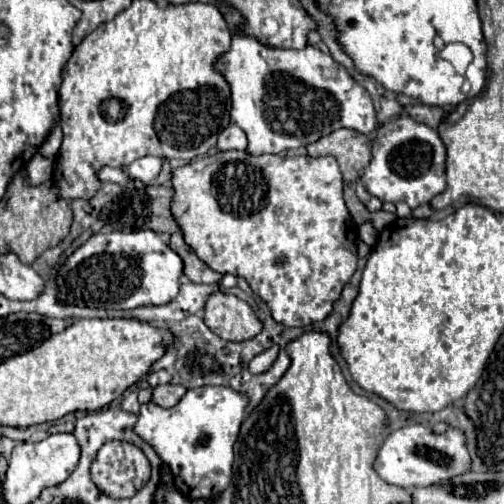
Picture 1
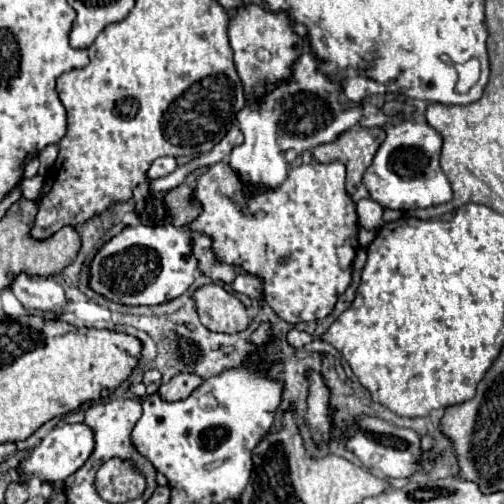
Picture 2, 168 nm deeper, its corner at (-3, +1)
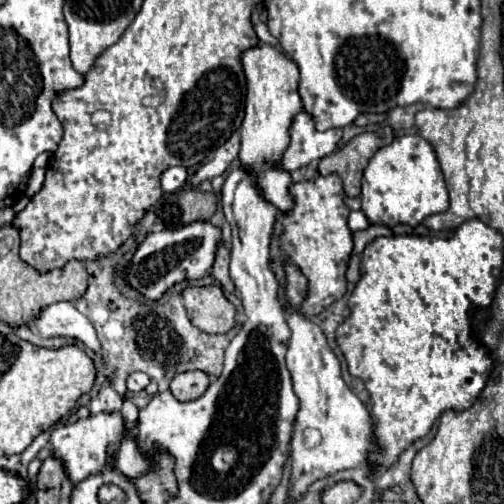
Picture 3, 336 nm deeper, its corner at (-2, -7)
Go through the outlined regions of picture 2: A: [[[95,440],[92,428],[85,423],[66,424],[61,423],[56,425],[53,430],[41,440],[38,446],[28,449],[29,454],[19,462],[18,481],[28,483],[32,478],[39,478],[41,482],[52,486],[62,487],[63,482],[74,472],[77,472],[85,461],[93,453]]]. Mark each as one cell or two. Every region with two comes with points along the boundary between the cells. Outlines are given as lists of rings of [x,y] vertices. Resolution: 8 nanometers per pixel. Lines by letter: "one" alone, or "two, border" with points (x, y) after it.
A: one

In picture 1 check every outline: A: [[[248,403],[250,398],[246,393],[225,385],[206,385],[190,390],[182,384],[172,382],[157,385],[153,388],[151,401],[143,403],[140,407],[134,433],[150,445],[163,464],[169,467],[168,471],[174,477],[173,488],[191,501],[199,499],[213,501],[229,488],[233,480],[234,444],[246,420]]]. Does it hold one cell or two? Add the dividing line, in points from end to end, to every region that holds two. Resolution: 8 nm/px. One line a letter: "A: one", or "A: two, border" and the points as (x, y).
A: two, border (188, 390), (172, 406), (161, 406), (151, 400)

